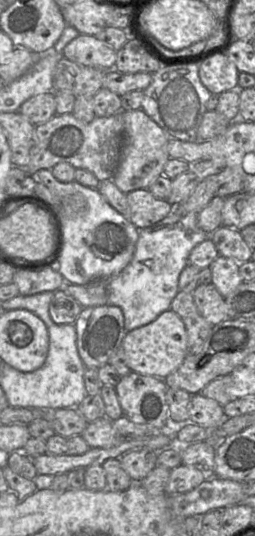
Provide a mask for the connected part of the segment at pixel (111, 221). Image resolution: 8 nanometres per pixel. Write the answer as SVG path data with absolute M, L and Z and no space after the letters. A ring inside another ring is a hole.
M41 169L34 176L60 199L60 209L55 207L62 236L58 260L59 272L66 283L87 285L96 279L111 278L119 274L134 256L139 229L113 208L97 188L85 187L77 181L61 182L49 169ZM70 195L85 197L87 213L66 213L61 198Z

